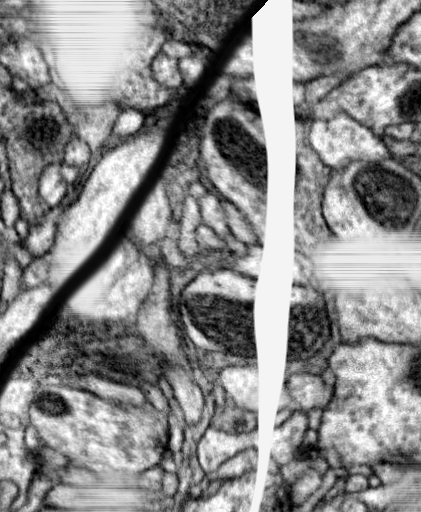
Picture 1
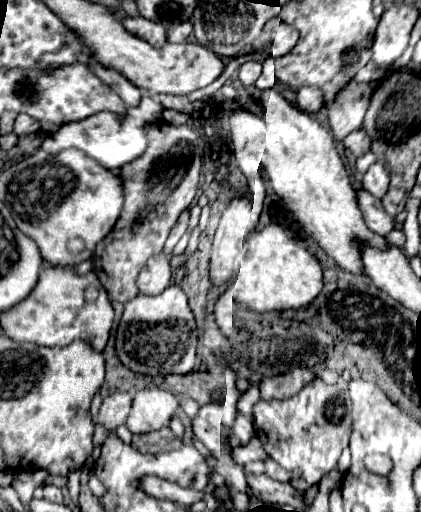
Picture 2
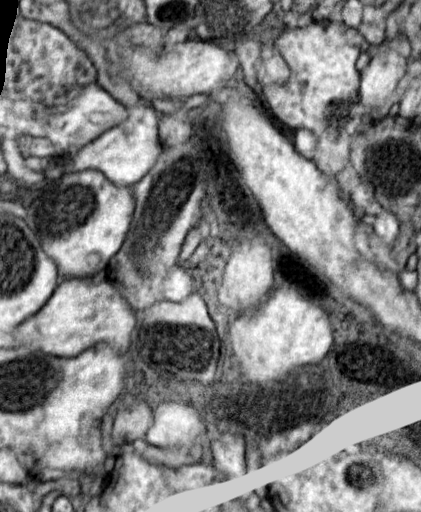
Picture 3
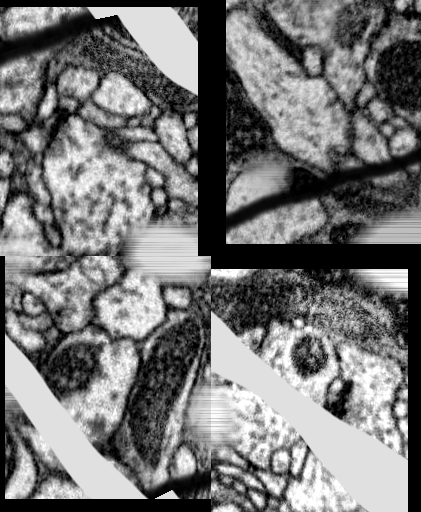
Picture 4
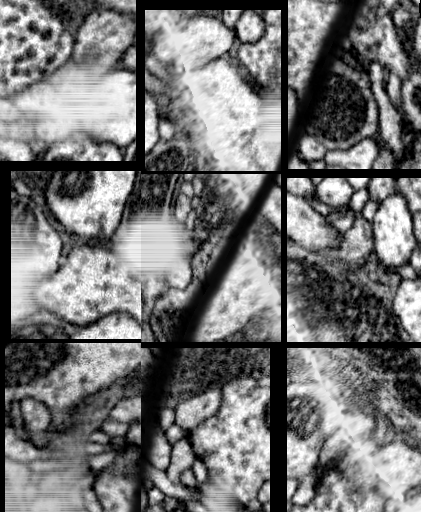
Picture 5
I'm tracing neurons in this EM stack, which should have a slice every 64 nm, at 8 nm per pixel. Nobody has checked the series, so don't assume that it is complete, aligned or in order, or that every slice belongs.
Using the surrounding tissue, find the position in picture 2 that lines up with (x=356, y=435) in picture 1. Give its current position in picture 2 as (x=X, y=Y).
(x=62, y=446)

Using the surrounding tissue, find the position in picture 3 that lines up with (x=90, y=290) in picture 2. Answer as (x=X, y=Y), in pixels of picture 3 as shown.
(x=103, y=299)

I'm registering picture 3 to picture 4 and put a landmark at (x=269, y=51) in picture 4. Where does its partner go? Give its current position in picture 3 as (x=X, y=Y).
(x=261, y=128)

